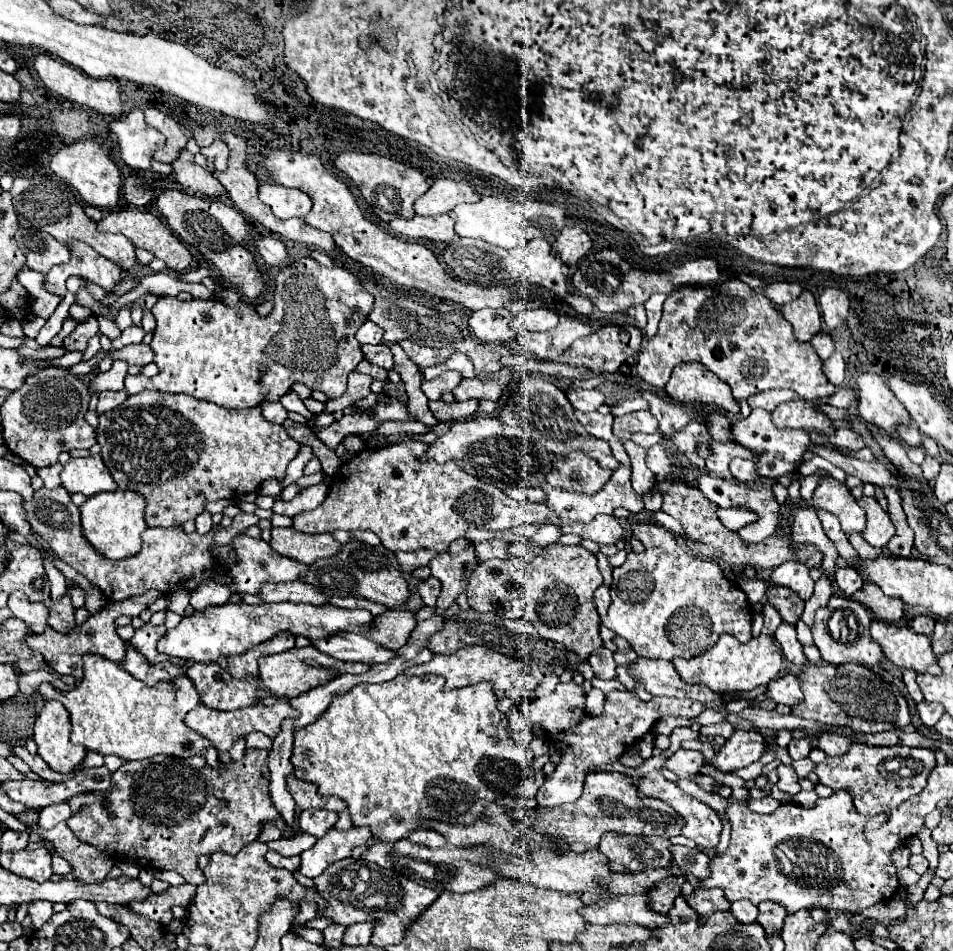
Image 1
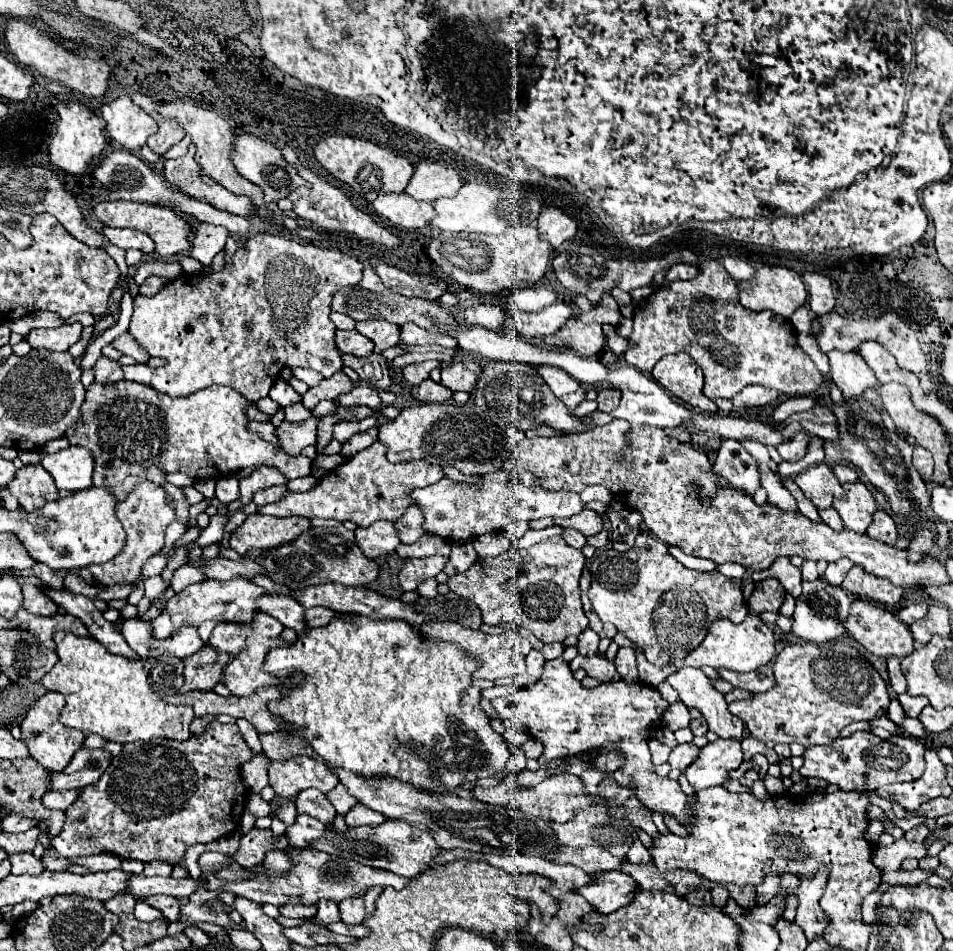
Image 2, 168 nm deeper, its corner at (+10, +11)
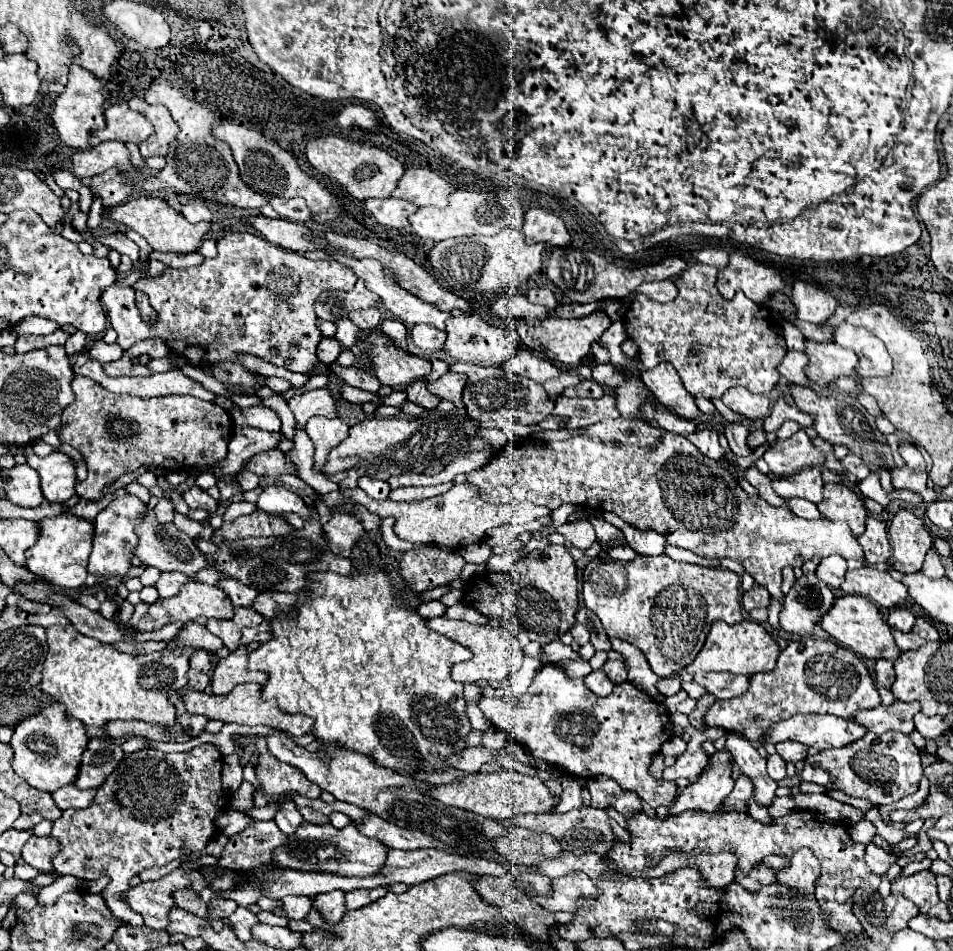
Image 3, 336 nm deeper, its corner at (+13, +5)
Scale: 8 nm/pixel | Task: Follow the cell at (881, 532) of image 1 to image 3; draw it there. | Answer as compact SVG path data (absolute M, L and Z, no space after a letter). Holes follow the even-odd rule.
M845 483L823 485L823 501L817 505L823 517L831 521L845 521L853 535L861 535L865 529L867 509L859 493Z

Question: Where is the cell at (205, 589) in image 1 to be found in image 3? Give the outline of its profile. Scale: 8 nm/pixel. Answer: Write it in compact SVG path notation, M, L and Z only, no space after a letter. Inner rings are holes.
M161 573L161 579L155 583L157 591L159 591L159 597L165 599L165 597L173 597L179 593L179 589L187 583L189 579L183 577L183 573Z

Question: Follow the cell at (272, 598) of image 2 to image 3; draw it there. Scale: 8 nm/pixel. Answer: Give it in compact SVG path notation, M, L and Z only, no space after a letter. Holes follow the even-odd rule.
M225 579L221 583L217 583L231 599L231 603L235 607L253 607L253 601L255 601L255 595L259 595L255 589L235 581L235 579Z

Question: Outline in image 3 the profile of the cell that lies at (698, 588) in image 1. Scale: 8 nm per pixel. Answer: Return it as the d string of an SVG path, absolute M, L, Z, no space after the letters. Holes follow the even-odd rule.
M637 555L633 561L613 561L609 557L595 557L587 563L583 573L583 603L591 609L603 623L609 637L619 637L633 643L643 651L651 669L659 677L669 677L671 673L687 667L695 655L701 651L711 625L719 619L727 623L739 623L741 613L741 593L739 575L729 569L707 569L691 563L675 561L667 555L647 557Z

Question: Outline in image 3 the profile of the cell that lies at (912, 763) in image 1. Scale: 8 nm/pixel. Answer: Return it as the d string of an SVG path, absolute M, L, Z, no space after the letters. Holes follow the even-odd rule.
M867 733L851 745L819 751L817 755L807 755L805 767L801 771L803 781L811 781L827 789L839 789L849 797L871 799L877 805L889 805L899 801L901 797L915 793L919 789L921 775L923 765L919 749L903 733Z

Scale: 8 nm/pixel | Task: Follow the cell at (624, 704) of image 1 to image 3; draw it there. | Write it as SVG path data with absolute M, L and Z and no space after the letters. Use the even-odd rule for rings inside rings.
M545 665L543 669L537 671L537 675L533 677L533 683L521 697L517 699L483 697L479 701L479 709L495 727L505 729L517 741L519 747L527 747L537 759L553 763L571 775L577 775L583 779L589 779L595 775L607 775L615 779L623 789L639 793L639 797L645 803L649 803L653 809L661 805L669 807L673 805L677 797L677 785L673 781L655 781L647 771L651 757L673 735L669 713L665 713L657 701L653 701L647 693L639 691L629 681L615 685L611 695L597 697L585 687L581 679L567 679L557 665Z

